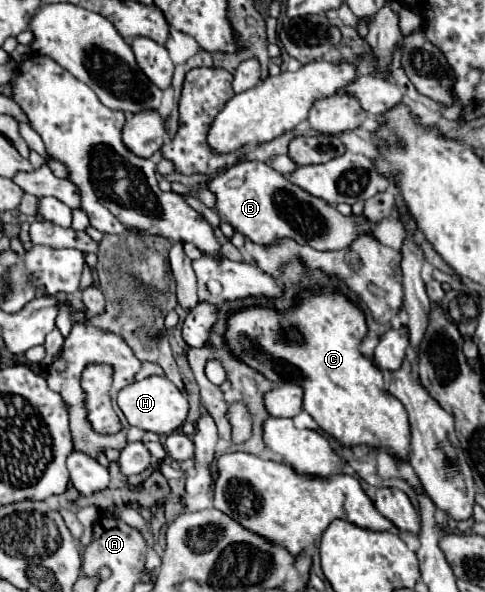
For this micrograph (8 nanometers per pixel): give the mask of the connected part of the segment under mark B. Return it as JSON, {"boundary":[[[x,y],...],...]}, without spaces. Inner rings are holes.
{"boundary":[[[239,161],[205,183],[215,195],[215,211],[235,231],[257,245],[275,245],[279,239],[293,239],[317,251],[339,251],[351,247],[361,235],[371,235],[375,223],[365,215],[341,215],[333,205],[313,197],[291,183],[263,161]]]}

